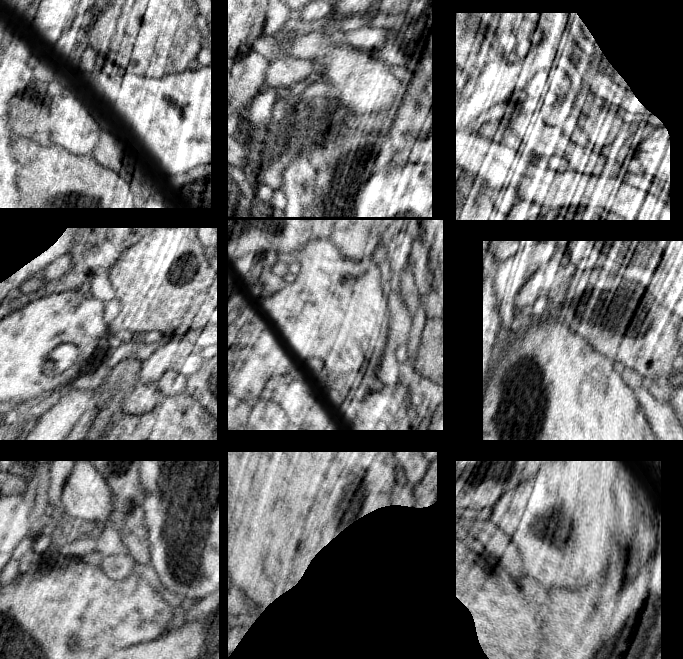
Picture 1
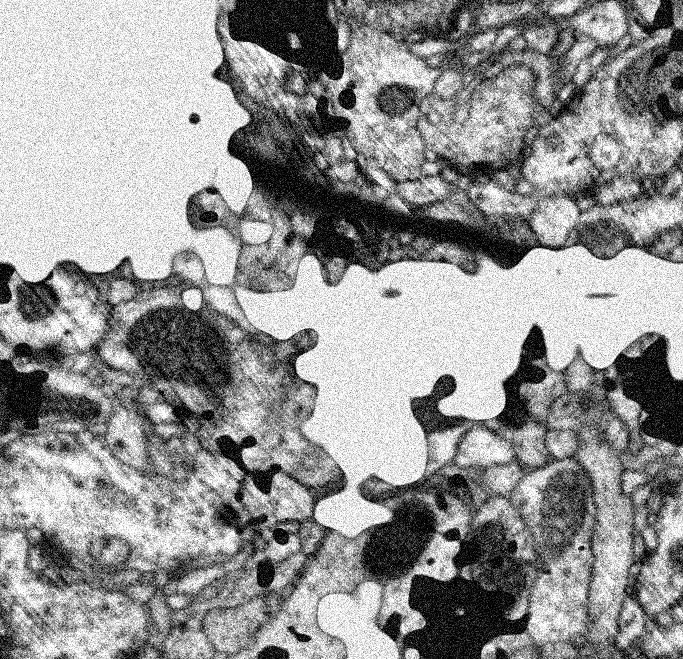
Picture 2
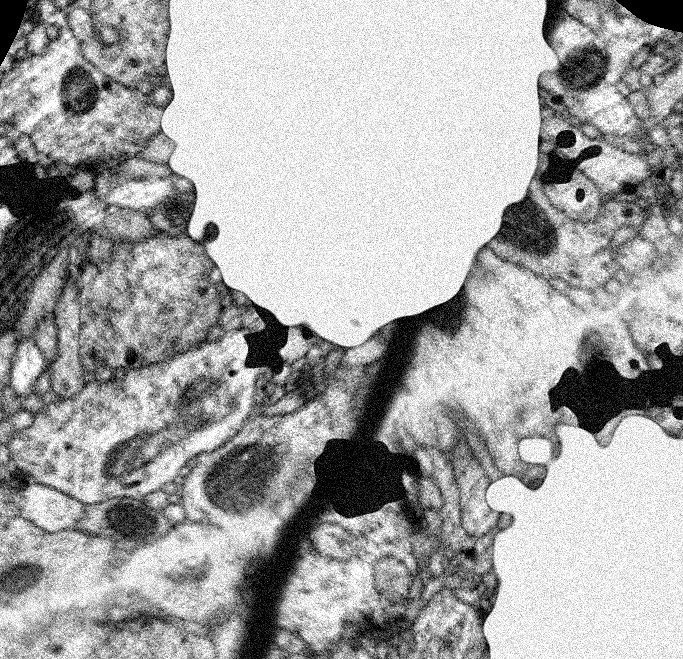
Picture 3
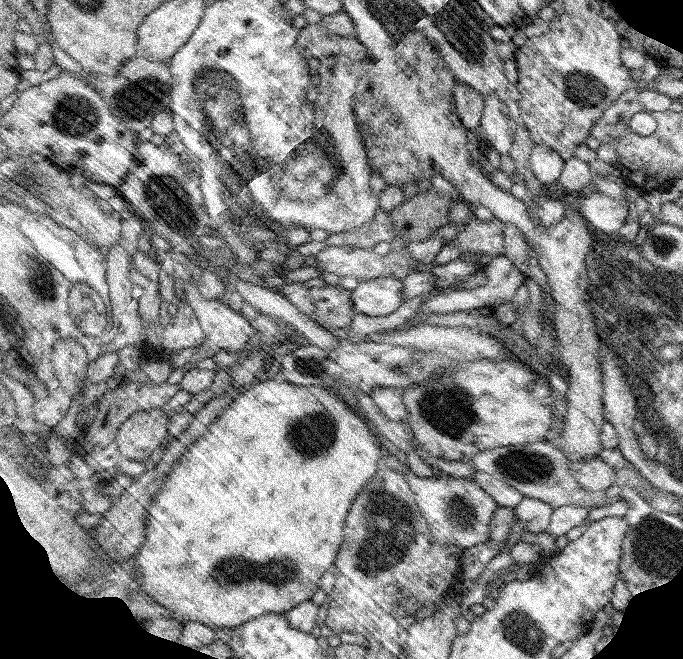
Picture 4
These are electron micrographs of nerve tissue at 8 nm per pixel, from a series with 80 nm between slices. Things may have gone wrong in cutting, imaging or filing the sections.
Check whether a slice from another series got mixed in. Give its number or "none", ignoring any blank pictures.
none

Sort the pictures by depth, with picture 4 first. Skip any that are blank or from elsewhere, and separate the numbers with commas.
4, 3, 2, 1

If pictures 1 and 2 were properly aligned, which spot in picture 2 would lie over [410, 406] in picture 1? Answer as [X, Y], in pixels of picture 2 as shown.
[166, 638]

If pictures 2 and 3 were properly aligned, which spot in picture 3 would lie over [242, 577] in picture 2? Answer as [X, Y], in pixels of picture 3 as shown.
[439, 474]

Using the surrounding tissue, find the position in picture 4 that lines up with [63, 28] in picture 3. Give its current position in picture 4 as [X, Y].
[648, 86]

